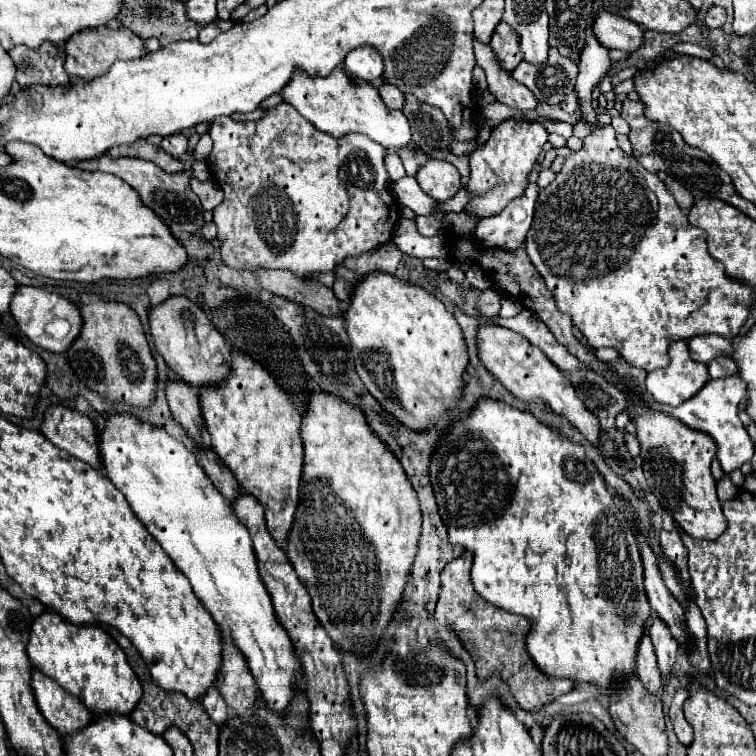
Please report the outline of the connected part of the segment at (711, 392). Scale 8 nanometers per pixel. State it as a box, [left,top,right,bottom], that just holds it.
[645,376,753,474]

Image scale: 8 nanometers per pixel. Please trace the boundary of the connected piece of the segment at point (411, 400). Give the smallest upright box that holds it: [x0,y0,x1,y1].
[343,272,467,430]

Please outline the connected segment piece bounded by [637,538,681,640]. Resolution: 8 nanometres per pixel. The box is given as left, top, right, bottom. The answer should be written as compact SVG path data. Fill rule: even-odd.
M637 538L637 546L643 560L643 586L647 600L657 616L669 624L669 630L677 640L681 640L681 608L677 608L677 600L669 592L669 588L663 582L661 570L657 566L657 556L651 552L651 546L645 542L645 538Z

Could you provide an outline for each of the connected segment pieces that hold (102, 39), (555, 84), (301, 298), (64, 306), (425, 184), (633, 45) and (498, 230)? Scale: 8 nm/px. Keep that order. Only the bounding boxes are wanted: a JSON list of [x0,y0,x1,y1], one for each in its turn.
[[65,22,147,80],[511,48,579,104],[253,268,341,314],[11,286,81,352],[415,158,461,202],[593,10,645,52],[475,184,539,250]]

